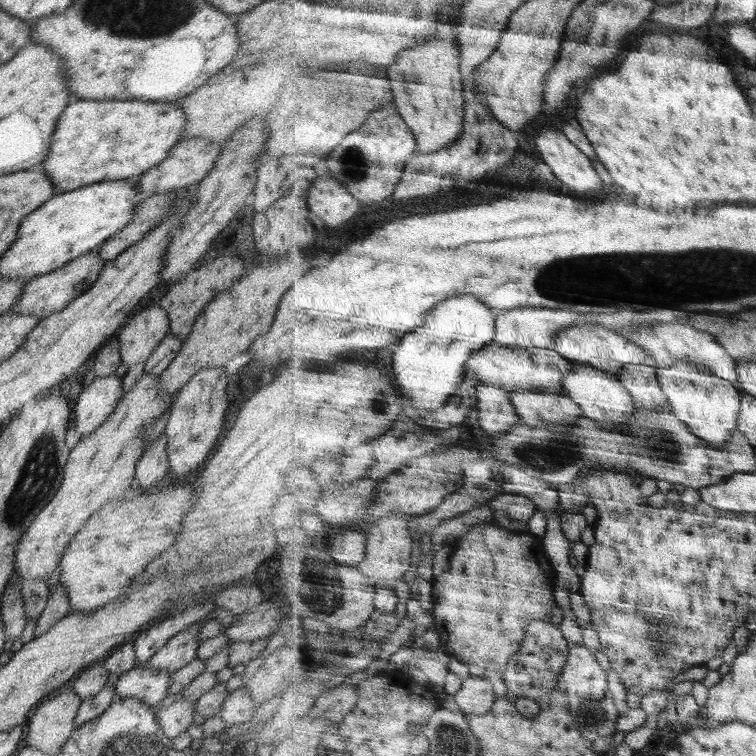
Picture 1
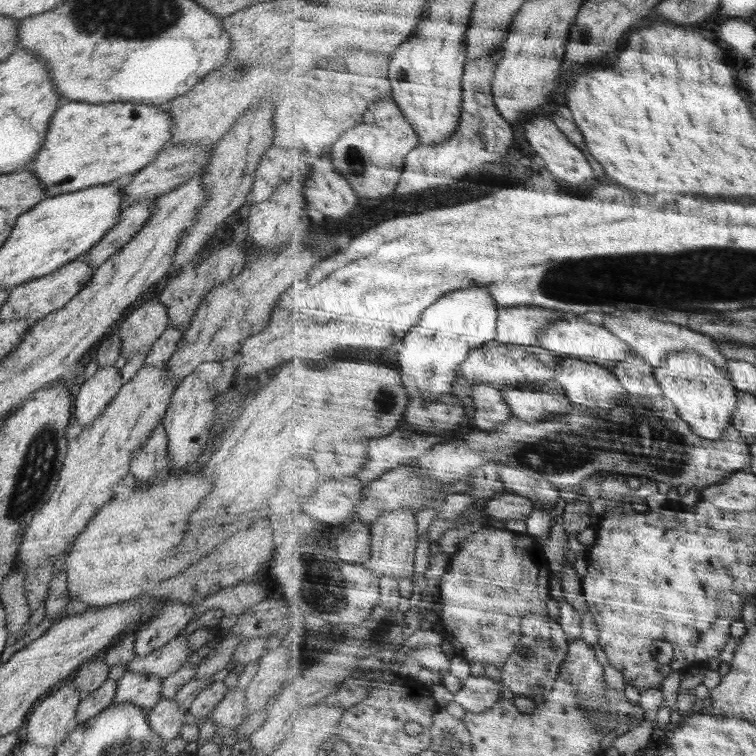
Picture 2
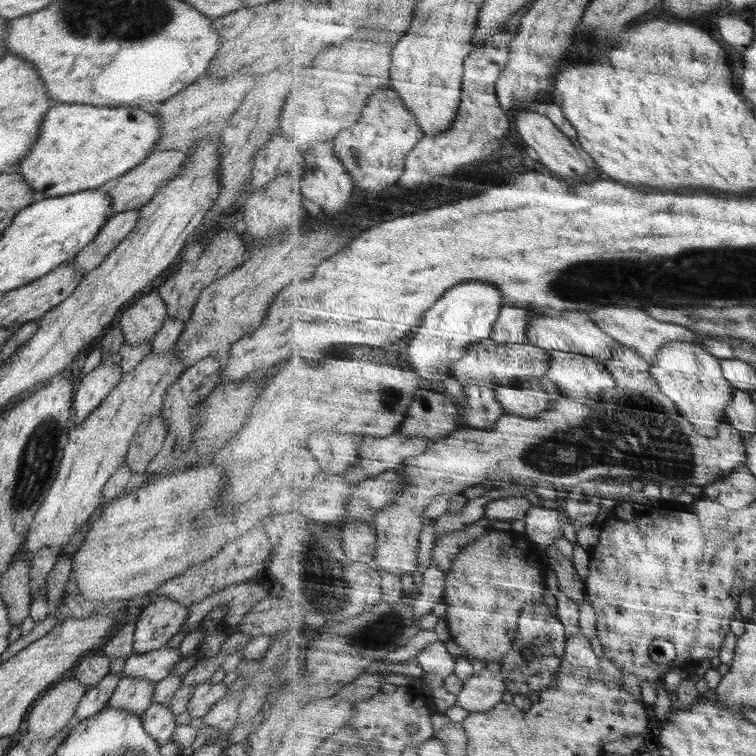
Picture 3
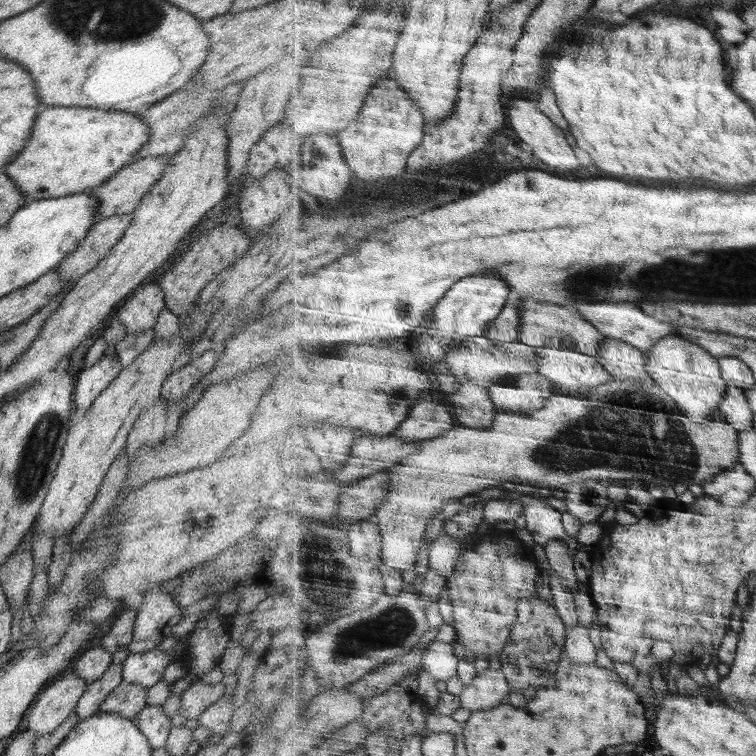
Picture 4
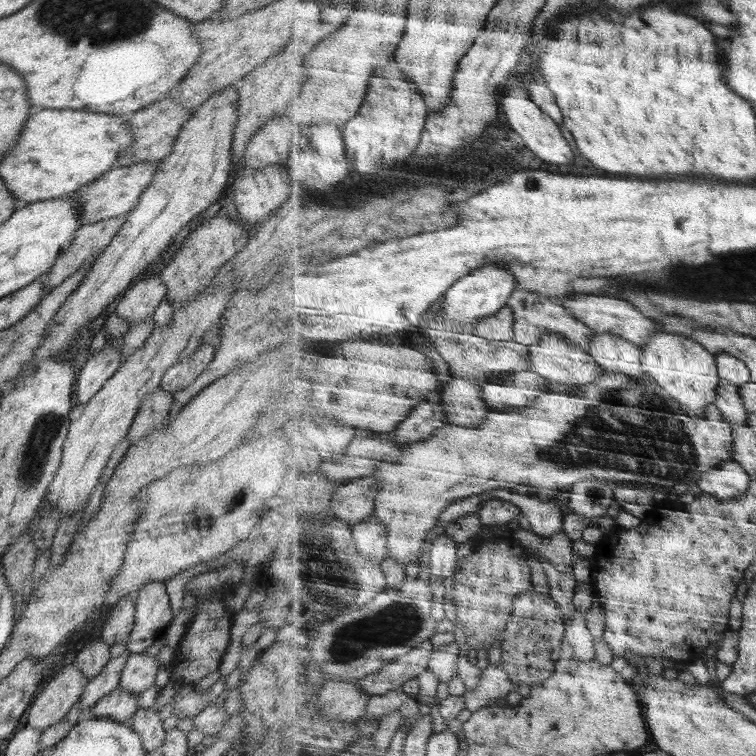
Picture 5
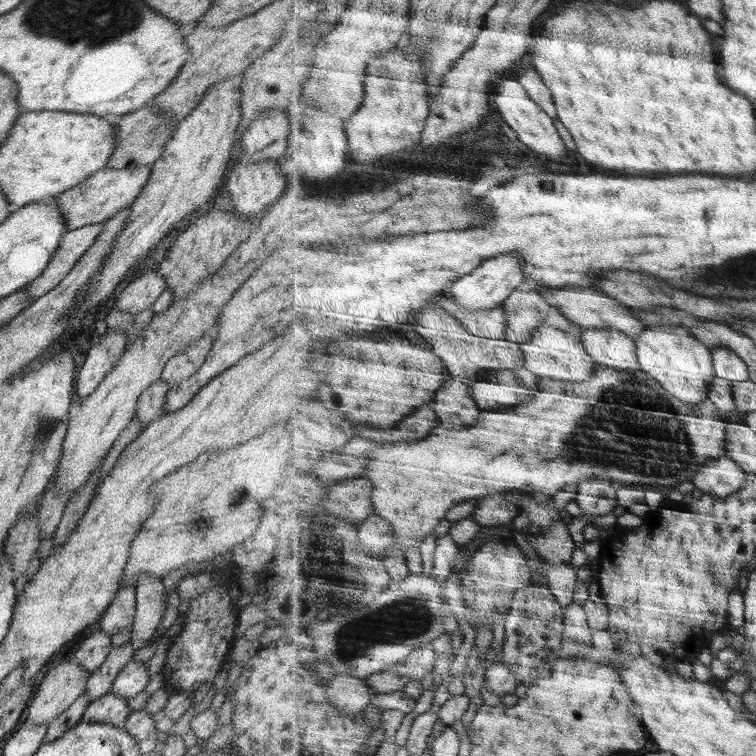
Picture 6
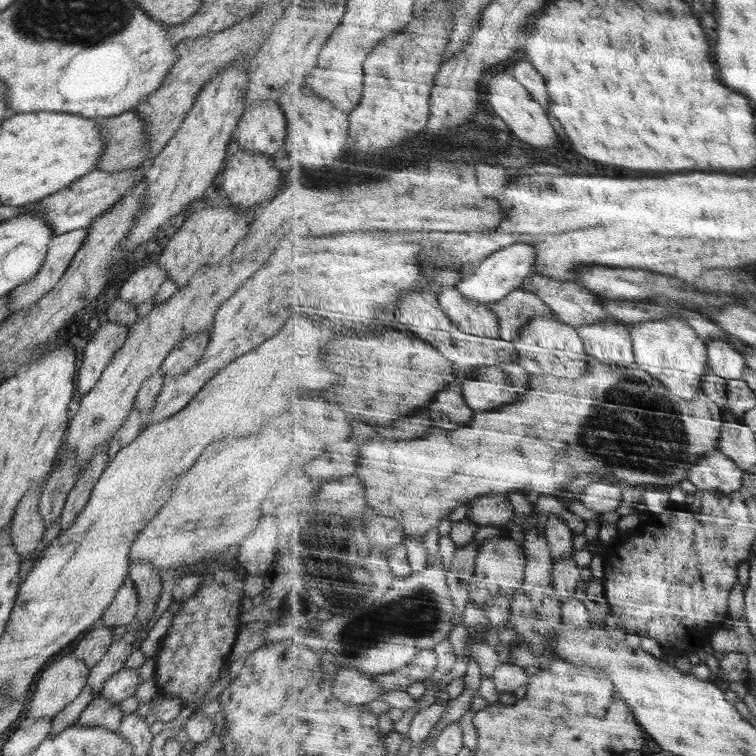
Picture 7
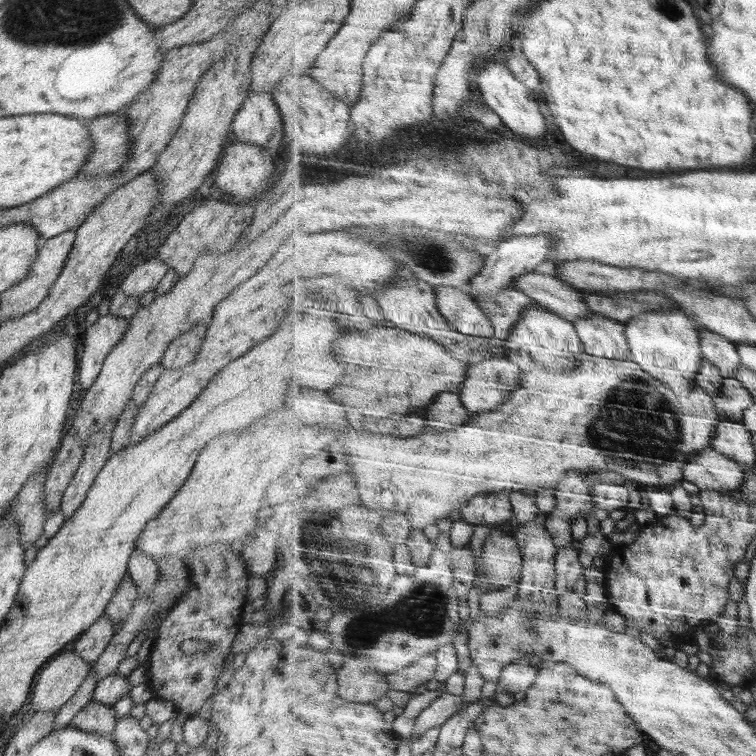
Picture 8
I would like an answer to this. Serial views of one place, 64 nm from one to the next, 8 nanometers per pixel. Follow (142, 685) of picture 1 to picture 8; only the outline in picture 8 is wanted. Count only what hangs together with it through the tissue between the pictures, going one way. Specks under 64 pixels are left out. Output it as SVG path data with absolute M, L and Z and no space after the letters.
M90 701L78 710L76 716L70 720L69 726L81 731L108 735L113 732L116 722L118 722L118 717L112 705Z

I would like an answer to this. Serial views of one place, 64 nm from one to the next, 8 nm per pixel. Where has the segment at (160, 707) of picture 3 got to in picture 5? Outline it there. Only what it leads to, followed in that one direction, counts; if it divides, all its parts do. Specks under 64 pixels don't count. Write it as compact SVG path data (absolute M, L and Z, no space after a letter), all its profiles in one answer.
M140 707L126 723L142 737L146 752L156 751L162 746L167 731L164 730L165 713L156 711L153 707Z

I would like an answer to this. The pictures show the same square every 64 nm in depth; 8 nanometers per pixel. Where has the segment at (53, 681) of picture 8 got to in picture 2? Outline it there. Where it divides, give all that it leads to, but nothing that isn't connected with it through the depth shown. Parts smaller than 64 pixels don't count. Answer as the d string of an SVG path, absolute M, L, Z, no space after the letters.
M70 682L60 684L44 696L38 702L38 707L31 711L31 716L28 718L27 742L44 746L44 748L56 748L61 742L64 742L64 738L68 736L68 722L74 720L82 697L83 695L78 688Z

